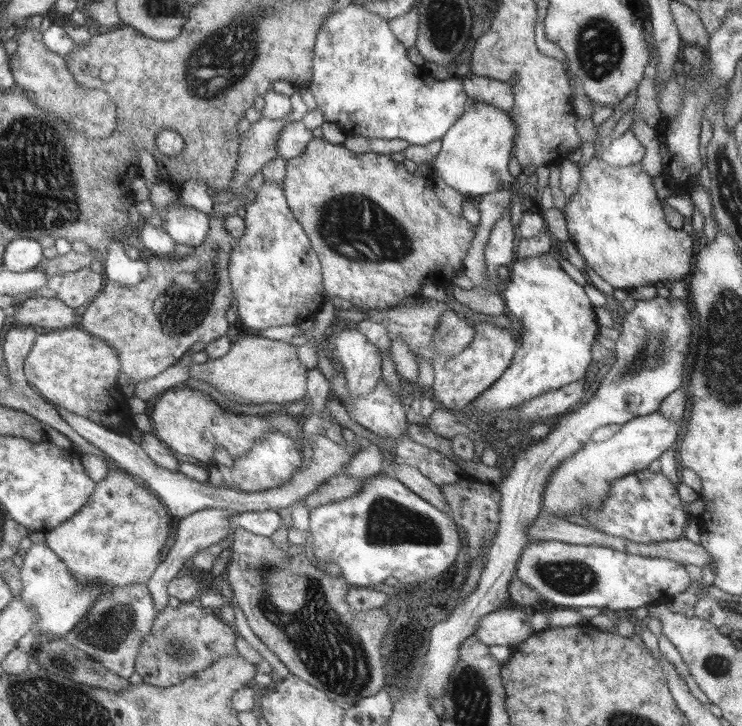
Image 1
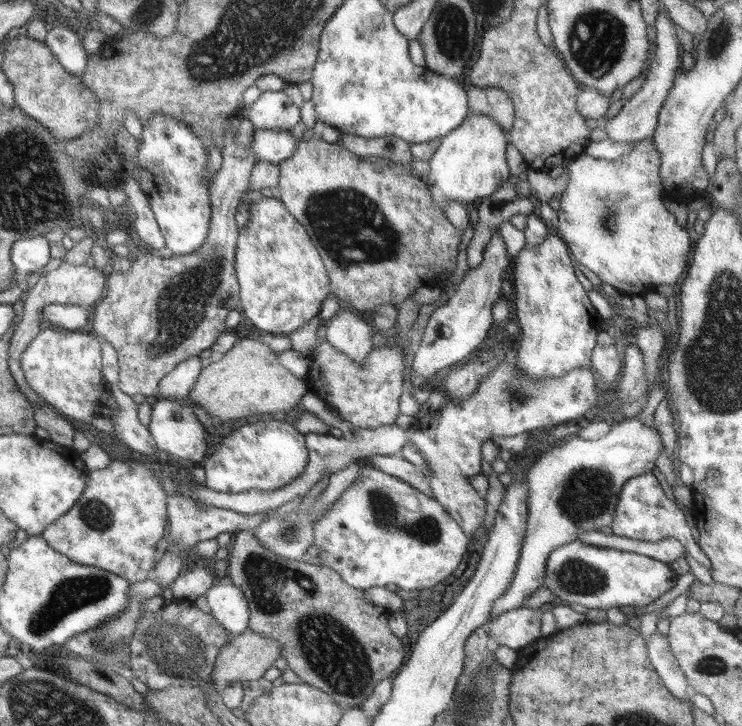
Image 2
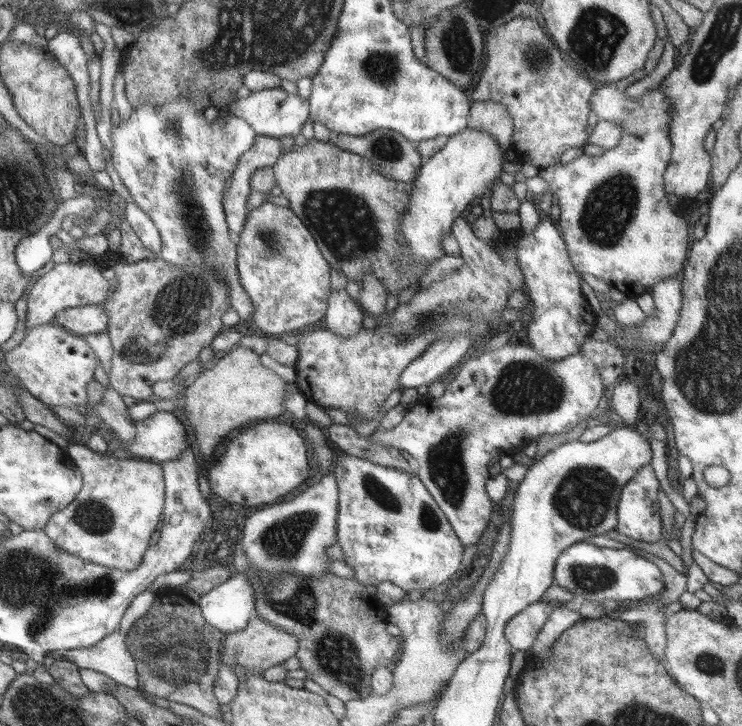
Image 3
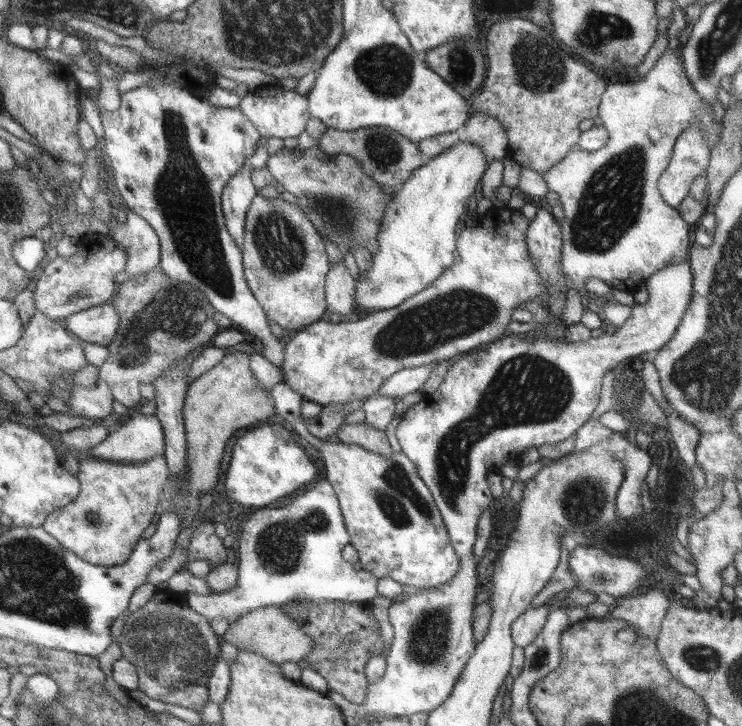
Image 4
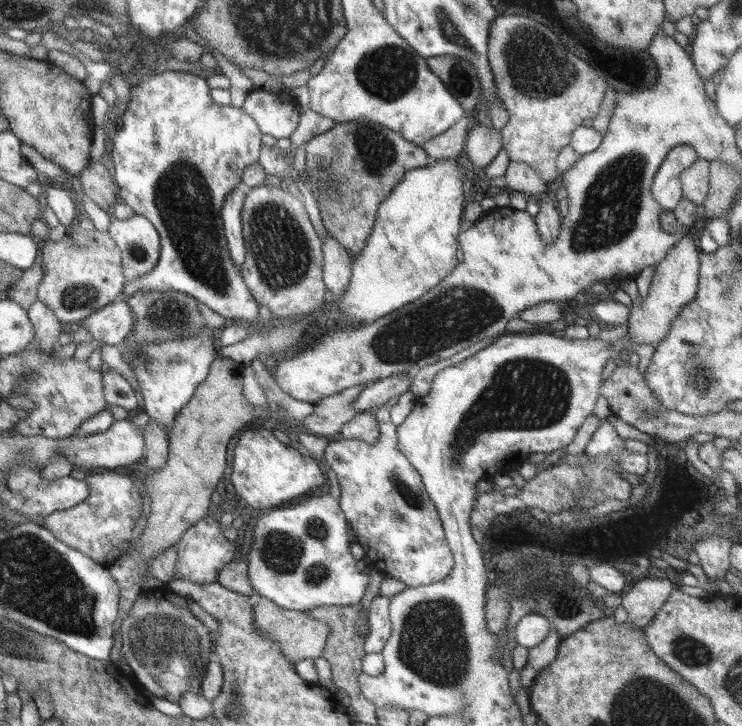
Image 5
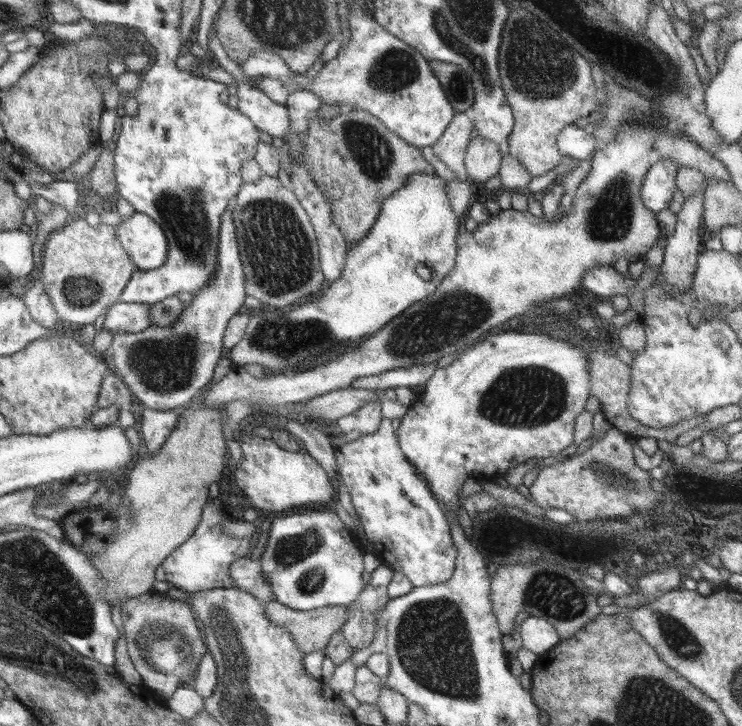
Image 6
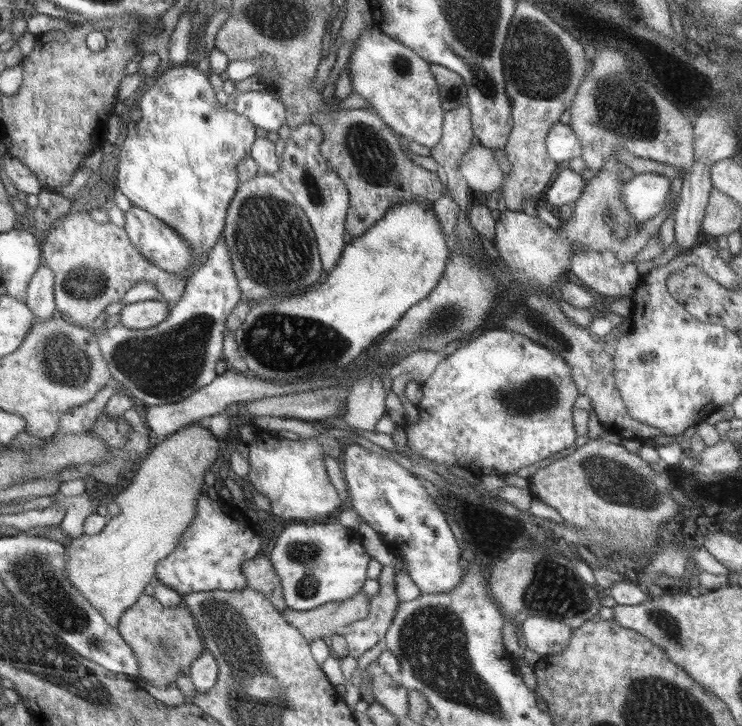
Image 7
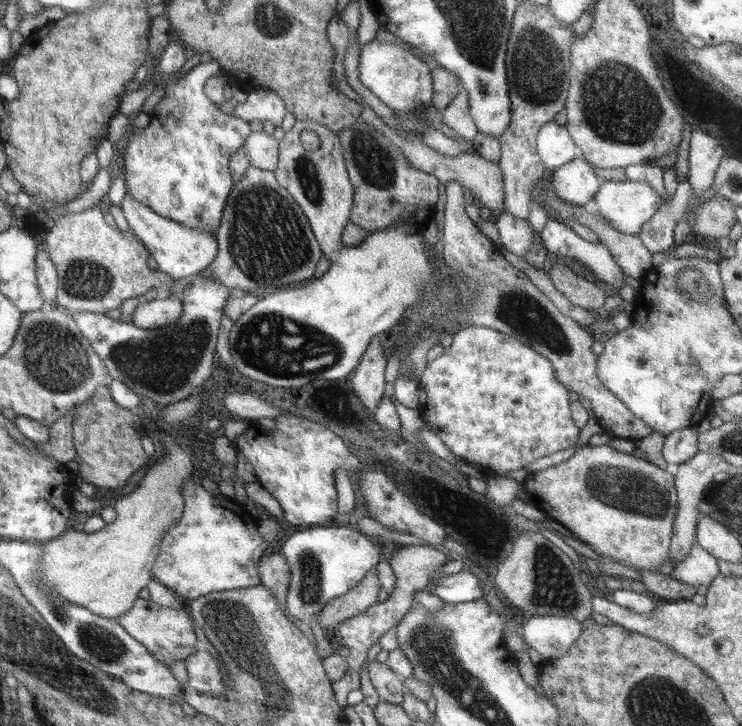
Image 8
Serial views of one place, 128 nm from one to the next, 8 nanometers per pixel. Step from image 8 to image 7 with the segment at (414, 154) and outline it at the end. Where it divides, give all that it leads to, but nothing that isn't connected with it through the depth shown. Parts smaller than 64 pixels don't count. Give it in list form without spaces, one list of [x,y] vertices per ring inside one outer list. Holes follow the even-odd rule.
[[[478,142],[465,152],[459,163],[459,172],[473,190],[487,194],[503,186],[505,180],[505,172],[498,164],[493,149]]]

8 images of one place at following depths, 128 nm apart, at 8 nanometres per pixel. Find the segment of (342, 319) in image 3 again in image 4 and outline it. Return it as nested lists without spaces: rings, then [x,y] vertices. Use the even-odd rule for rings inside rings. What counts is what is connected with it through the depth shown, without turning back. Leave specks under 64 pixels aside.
[[[343,262],[333,266],[328,273],[326,285],[326,299],[329,300],[330,313],[348,316],[357,310],[356,283]]]

